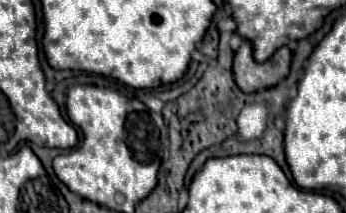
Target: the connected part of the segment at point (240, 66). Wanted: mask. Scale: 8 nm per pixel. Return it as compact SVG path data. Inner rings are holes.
M244 41L234 57L234 79L244 93L274 87L290 71L292 51L288 47L278 49L268 61L258 63L252 55L252 43Z

